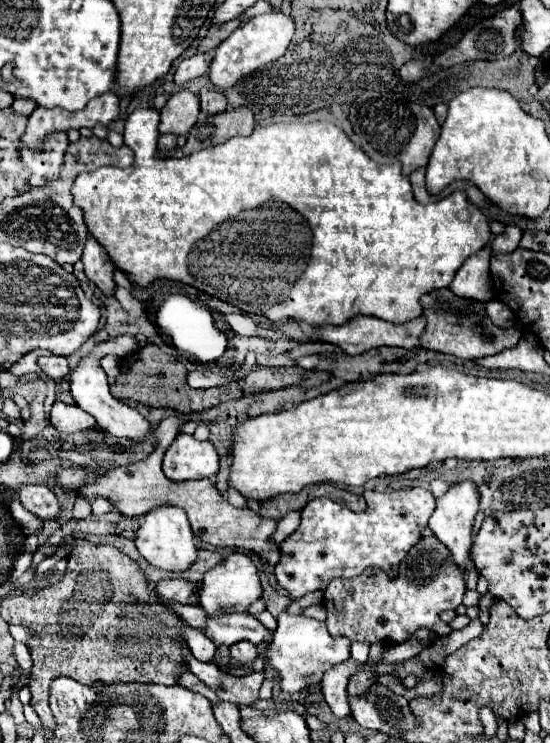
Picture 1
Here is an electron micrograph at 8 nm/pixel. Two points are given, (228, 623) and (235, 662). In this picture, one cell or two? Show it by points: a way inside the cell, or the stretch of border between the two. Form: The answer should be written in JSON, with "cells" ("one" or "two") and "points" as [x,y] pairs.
{"cells":"two","points":[[230,646],[244,640],[257,646]]}

